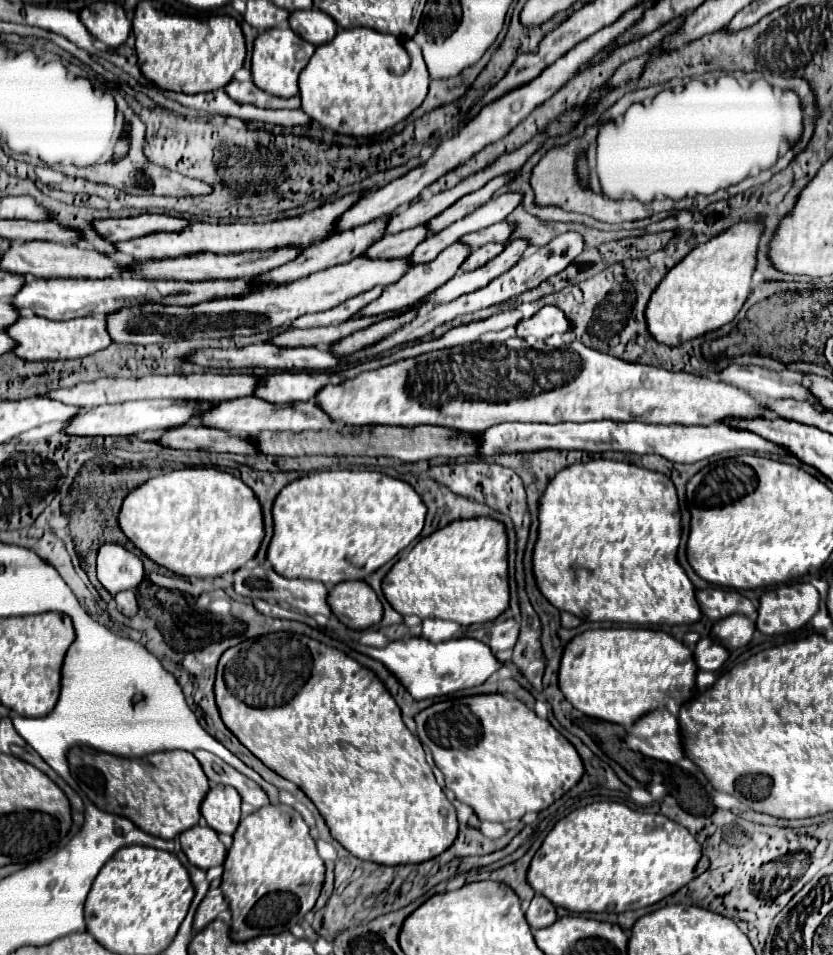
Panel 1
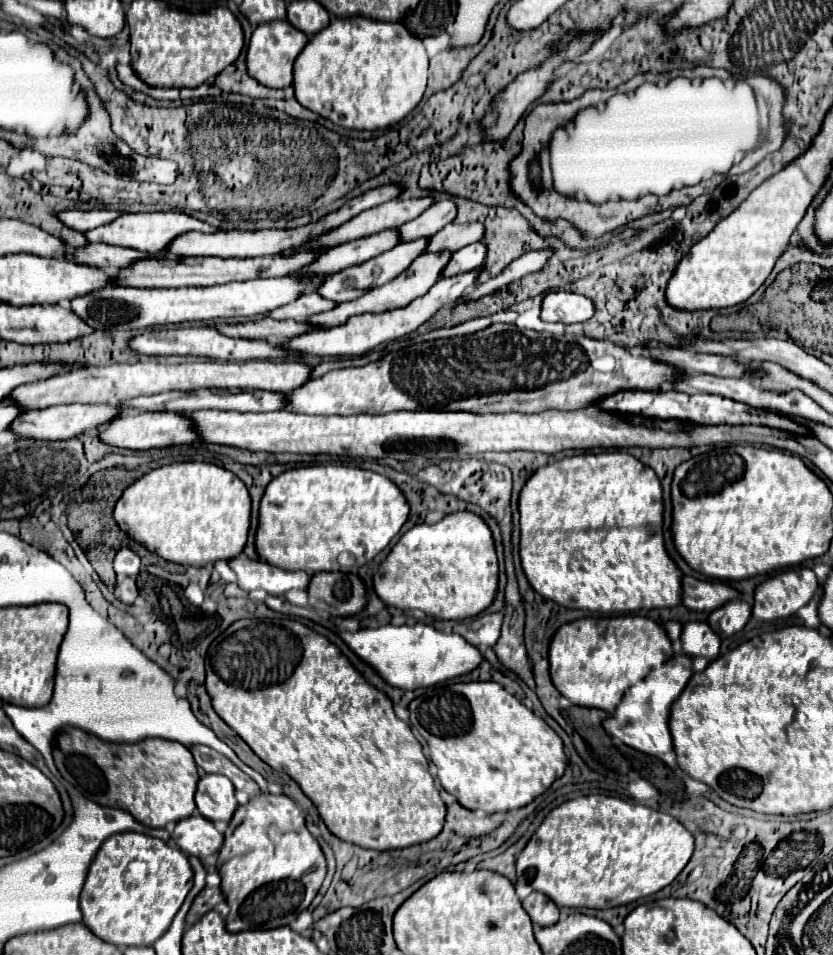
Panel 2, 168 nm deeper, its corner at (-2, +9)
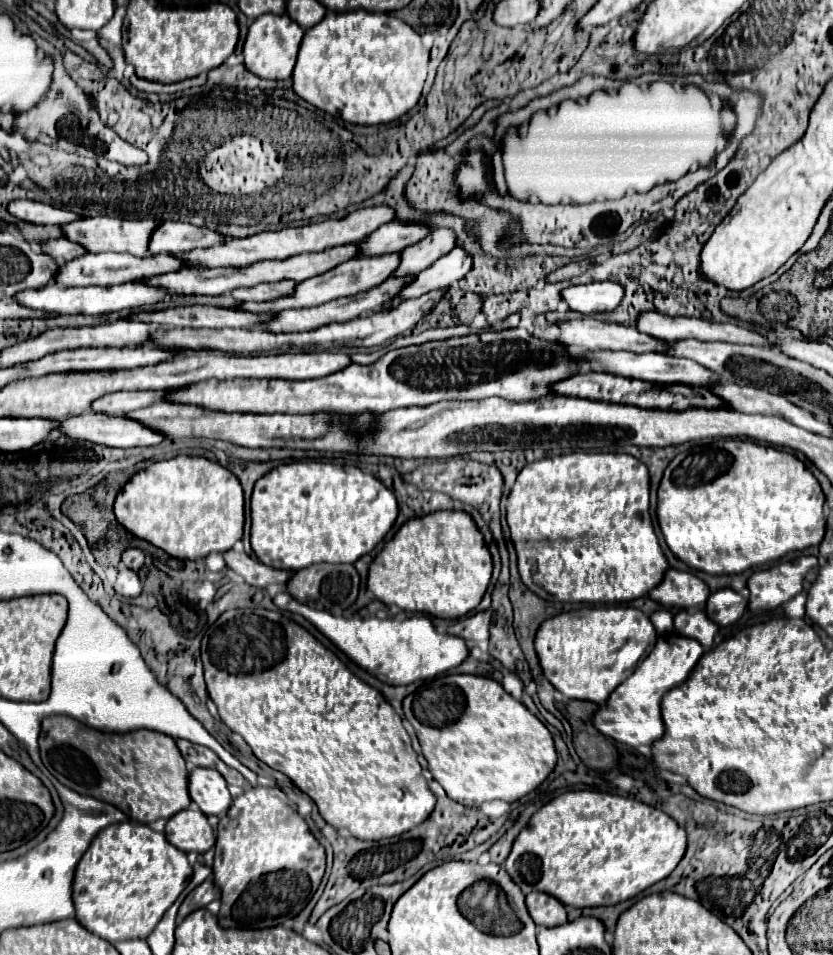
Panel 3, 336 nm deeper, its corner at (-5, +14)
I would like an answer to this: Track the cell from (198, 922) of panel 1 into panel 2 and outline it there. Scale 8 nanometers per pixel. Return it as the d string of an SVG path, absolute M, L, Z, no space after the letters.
M205 887L193 901L191 909L189 909L189 915L187 915L187 925L193 925L197 923L205 913L209 913L211 909L215 909L217 903L221 903L225 897L223 897L223 891L219 887Z

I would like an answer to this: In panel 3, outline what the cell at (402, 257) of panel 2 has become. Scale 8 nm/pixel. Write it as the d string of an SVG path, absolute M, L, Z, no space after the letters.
M382 254L382 258L352 258L352 260L338 264L336 268L324 272L324 274L318 274L318 276L308 278L304 282L298 282L290 296L280 296L280 298L274 298L268 302L242 302L236 306L236 310L258 314L258 312L282 312L286 308L320 306L320 304L326 304L330 300L336 300L342 296L354 296L358 292L366 292L366 290L382 284L390 276L390 270L394 270L394 266L398 266L398 254Z

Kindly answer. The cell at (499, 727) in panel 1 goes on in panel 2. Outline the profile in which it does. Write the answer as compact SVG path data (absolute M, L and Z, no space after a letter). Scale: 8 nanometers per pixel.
M489 681L489 683L453 683L453 685L447 683L445 687L443 687L443 685L429 687L429 689L425 691L425 695L419 695L419 697L415 697L415 699L409 703L409 713L411 713L411 725L413 725L413 727L417 725L419 733L427 739L427 745L429 745L429 751L431 751L431 759L433 759L433 763L435 763L437 769L439 769L439 773L437 773L439 783L443 785L443 789L447 789L451 795L455 795L457 801L459 801L463 807L467 807L467 809L471 809L471 811L483 809L483 811L487 811L487 813L501 813L501 811L511 811L511 809L525 807L525 805L529 805L533 799L537 799L539 795L543 795L559 777L563 777L563 773L565 773L565 769L567 769L567 765L569 765L569 757L567 757L567 753L565 753L565 745L563 745L561 737L559 737L541 717L537 717L531 709L527 709L515 695L507 693L499 683L493 683L493 681Z

